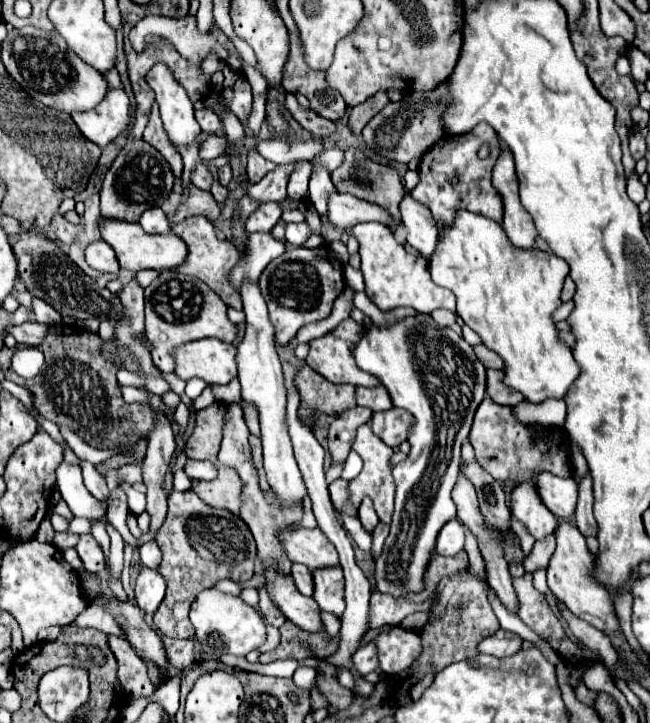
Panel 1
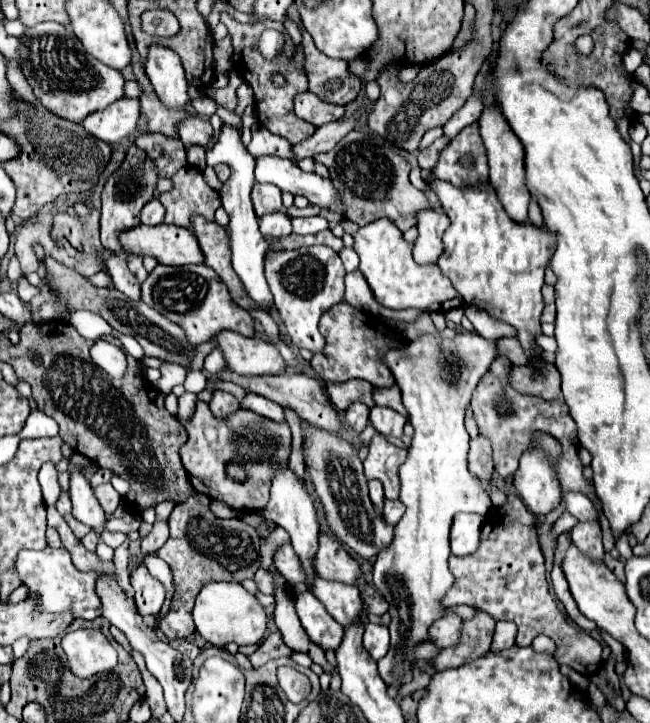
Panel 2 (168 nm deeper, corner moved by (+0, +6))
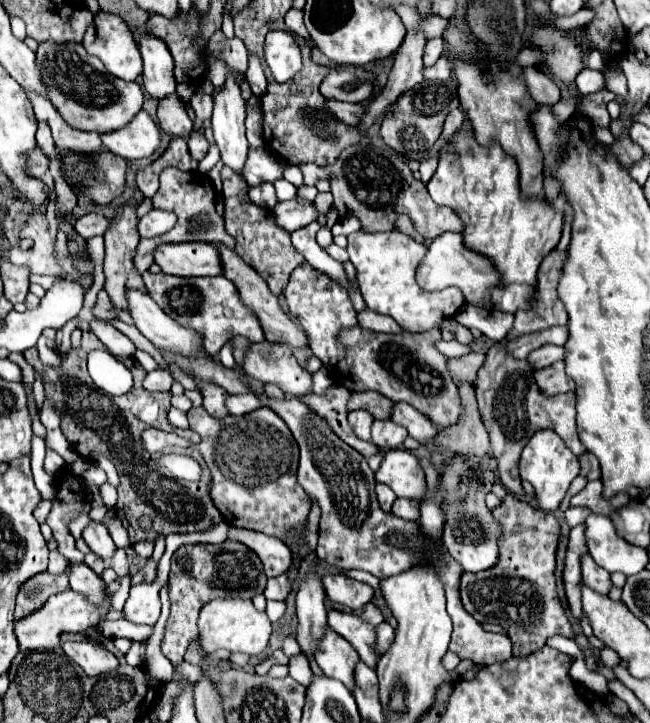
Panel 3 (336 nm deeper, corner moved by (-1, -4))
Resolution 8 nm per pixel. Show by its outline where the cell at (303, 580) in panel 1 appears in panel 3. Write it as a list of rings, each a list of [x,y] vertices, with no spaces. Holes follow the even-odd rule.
[[[229,528],[229,540],[237,540],[253,548],[253,552],[261,558],[267,576],[285,574],[291,566],[291,550],[279,538],[271,538],[245,528]]]

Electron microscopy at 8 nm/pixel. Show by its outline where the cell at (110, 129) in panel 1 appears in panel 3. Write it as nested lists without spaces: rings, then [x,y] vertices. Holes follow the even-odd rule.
[[[141,110],[125,128],[101,134],[101,140],[109,152],[125,160],[139,160],[155,152],[161,142],[161,134],[151,116]]]

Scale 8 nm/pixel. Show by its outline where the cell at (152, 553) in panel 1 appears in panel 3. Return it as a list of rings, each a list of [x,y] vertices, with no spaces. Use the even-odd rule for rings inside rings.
[[[167,586],[161,588],[161,602],[163,602],[161,618],[153,626],[151,638],[145,642],[145,648],[147,648],[145,668],[147,668],[147,672],[153,680],[157,680],[159,684],[167,684],[167,682],[173,680],[173,664],[161,652],[161,640],[163,640],[163,632],[165,632],[165,624],[167,624],[167,618],[169,618],[169,608],[171,608]]]

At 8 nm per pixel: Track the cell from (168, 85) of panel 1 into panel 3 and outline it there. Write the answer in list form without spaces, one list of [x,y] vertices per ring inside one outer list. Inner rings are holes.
[[[143,36],[139,52],[143,56],[143,90],[155,100],[175,94],[177,82],[173,76],[173,58],[169,56],[165,42],[155,36]]]

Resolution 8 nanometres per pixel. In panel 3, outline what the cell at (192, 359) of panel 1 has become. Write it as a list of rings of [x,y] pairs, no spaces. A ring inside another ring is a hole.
[[[259,342],[245,350],[243,374],[263,384],[275,384],[289,396],[305,396],[311,392],[311,374],[305,372],[287,344]]]

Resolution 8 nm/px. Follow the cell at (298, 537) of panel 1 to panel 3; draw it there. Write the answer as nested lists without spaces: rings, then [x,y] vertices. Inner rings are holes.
[[[327,572],[323,574],[323,588],[329,596],[329,600],[343,604],[351,610],[361,608],[361,604],[367,604],[373,598],[373,588],[365,582],[357,582],[343,572]]]

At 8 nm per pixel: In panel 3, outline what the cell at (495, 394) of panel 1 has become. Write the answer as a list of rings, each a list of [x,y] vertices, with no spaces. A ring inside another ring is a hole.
[[[557,362],[557,364],[551,364],[549,368],[537,370],[537,372],[533,374],[533,378],[535,378],[537,388],[539,388],[545,396],[557,396],[557,394],[575,390],[573,380],[569,380],[569,378],[565,376],[565,364],[563,364],[563,362]]]

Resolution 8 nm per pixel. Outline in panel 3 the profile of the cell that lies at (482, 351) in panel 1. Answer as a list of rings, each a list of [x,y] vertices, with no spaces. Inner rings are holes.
[[[545,344],[545,346],[533,350],[533,352],[527,356],[527,362],[529,362],[535,370],[547,368],[547,366],[551,366],[551,364],[557,362],[557,360],[563,360],[563,346],[553,346],[553,344]]]

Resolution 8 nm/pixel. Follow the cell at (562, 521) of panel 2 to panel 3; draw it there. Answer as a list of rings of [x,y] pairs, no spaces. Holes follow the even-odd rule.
[[[569,508],[565,512],[565,522],[569,528],[575,528],[577,524],[583,524],[585,522],[585,516],[589,516],[591,510],[585,510],[585,508]]]

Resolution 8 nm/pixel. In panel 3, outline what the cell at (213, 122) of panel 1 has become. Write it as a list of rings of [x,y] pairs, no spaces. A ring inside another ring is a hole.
[[[195,94],[189,104],[191,104],[191,108],[195,110],[195,116],[197,116],[195,128],[199,130],[199,128],[201,128],[201,122],[209,120],[211,114],[213,114],[213,98],[207,96],[207,94]]]

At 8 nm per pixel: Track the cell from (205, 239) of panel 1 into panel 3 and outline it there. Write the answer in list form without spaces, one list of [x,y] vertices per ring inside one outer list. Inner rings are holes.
[[[217,246],[217,250],[219,250],[219,256],[221,256],[223,276],[229,278],[229,280],[235,284],[235,288],[237,288],[237,292],[239,292],[239,296],[241,296],[241,302],[257,316],[257,320],[259,320],[259,324],[261,324],[261,328],[263,328],[263,332],[265,332],[265,340],[269,340],[269,342],[287,342],[287,344],[299,346],[299,348],[307,346],[305,332],[301,332],[301,326],[299,326],[297,322],[293,322],[293,320],[283,312],[283,308],[281,308],[277,296],[267,288],[267,284],[261,280],[261,276],[259,276],[249,264],[245,264],[245,262],[237,256],[235,250],[231,250],[231,248],[227,248],[227,246]]]

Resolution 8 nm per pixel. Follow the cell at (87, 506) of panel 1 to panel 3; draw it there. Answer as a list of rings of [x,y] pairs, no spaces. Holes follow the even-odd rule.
[[[91,522],[83,530],[83,540],[103,560],[111,560],[111,556],[115,554],[115,542],[113,542],[113,538],[111,538],[111,534],[109,534],[109,530],[107,530],[105,524]]]

